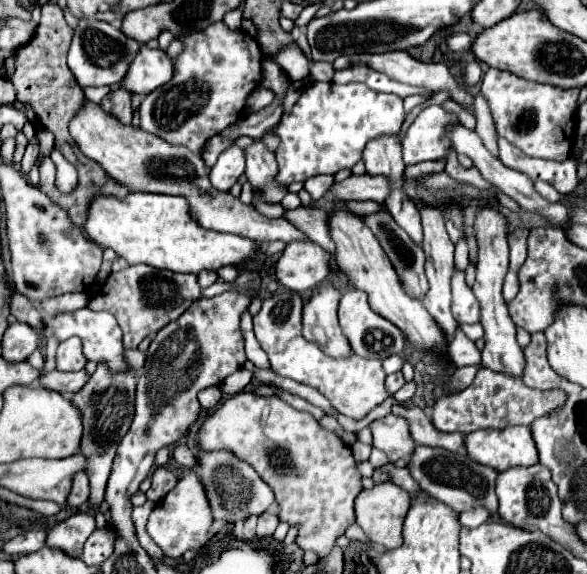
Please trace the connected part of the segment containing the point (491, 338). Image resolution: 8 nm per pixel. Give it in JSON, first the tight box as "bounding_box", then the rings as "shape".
{"bounding_box":[473,210,523,376],"shape":[[[483,210],[475,220],[475,236],[479,244],[477,258],[477,280],[473,284],[473,294],[481,304],[481,326],[485,330],[485,348],[483,348],[483,366],[499,372],[507,372],[513,376],[521,376],[523,372],[523,352],[515,340],[515,324],[507,312],[505,300],[501,296],[503,278],[509,268],[509,246],[507,246],[507,226],[505,218],[495,210]]]}

